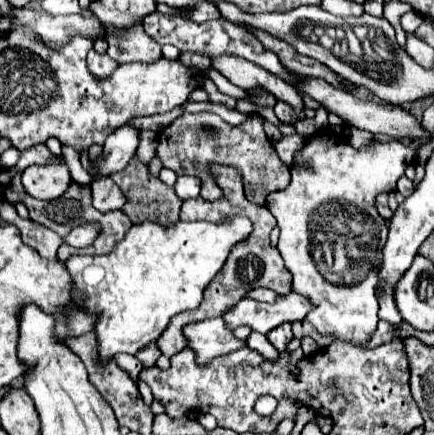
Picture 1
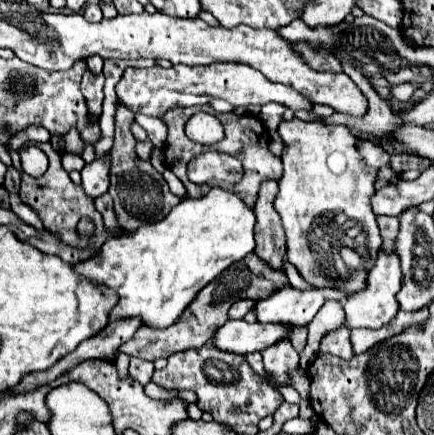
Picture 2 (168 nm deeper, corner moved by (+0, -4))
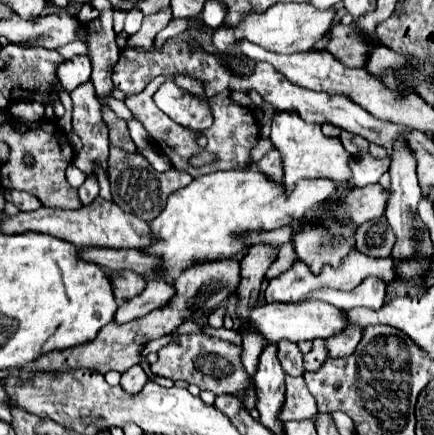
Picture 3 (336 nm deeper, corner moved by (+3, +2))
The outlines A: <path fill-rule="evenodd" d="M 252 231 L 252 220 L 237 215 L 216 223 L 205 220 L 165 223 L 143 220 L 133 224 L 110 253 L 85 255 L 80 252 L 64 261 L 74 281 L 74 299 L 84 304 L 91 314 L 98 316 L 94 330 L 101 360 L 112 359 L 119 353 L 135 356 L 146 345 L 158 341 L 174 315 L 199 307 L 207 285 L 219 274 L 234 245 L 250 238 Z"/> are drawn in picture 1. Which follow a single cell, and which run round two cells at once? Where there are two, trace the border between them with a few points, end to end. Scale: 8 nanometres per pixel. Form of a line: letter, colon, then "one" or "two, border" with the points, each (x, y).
A: one

